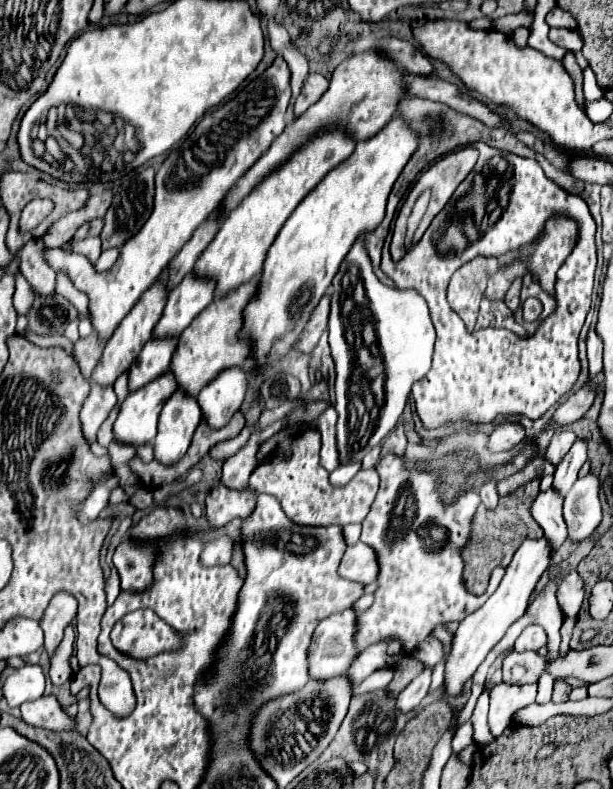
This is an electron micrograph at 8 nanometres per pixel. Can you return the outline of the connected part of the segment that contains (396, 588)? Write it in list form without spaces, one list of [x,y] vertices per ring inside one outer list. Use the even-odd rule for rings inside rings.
[[[388,453],[380,459],[376,465],[376,471],[380,475],[380,489],[378,495],[370,507],[370,513],[362,521],[362,537],[366,545],[370,545],[378,553],[380,561],[380,577],[378,577],[378,589],[374,593],[376,601],[374,605],[360,615],[360,631],[358,631],[358,651],[364,651],[368,645],[378,643],[380,639],[386,639],[390,635],[396,635],[404,643],[404,651],[414,651],[426,635],[432,633],[432,629],[438,623],[448,621],[462,621],[466,615],[474,613],[484,605],[484,601],[496,591],[496,587],[502,581],[504,569],[498,567],[492,571],[488,591],[482,597],[472,595],[464,583],[462,583],[462,545],[470,537],[470,521],[476,513],[476,507],[480,505],[480,497],[474,489],[468,489],[460,497],[452,499],[448,505],[442,503],[438,493],[438,483],[434,483],[434,471],[422,471],[414,467],[402,467],[400,457],[394,453]]]

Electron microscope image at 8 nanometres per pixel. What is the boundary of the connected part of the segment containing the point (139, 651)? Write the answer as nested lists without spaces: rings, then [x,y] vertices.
[[[140,609],[122,617],[112,629],[112,645],[132,657],[148,659],[162,651],[176,649],[182,637],[150,609]]]

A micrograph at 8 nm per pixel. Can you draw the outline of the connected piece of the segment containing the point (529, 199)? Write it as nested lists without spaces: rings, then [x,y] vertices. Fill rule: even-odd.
[[[476,143],[474,147],[480,151],[480,157],[470,177],[466,177],[458,187],[458,193],[464,195],[456,193],[450,199],[444,211],[436,215],[424,237],[402,257],[402,261],[394,263],[386,247],[382,251],[382,271],[398,289],[414,289],[426,299],[430,319],[438,335],[432,369],[412,385],[416,413],[428,429],[456,419],[490,423],[498,415],[522,415],[528,419],[542,417],[578,379],[578,335],[592,305],[596,223],[584,199],[560,189],[532,159],[494,149],[486,143]],[[462,203],[464,211],[458,207],[460,217],[454,217],[454,207]],[[556,213],[568,213],[568,217],[574,217],[580,225],[578,245],[558,271],[556,311],[540,323],[532,337],[526,339],[496,327],[468,333],[462,319],[446,301],[446,287],[454,271],[474,257],[500,257],[506,251],[516,251],[522,245],[536,241],[546,219]],[[458,219],[462,219],[460,235],[446,231],[446,227]]]

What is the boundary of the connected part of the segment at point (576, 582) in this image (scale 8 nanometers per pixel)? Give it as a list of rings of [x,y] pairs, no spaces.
[[[572,571],[566,577],[566,581],[562,581],[562,585],[556,591],[556,599],[558,599],[558,605],[566,617],[578,615],[580,605],[584,601],[584,583],[576,571]]]

